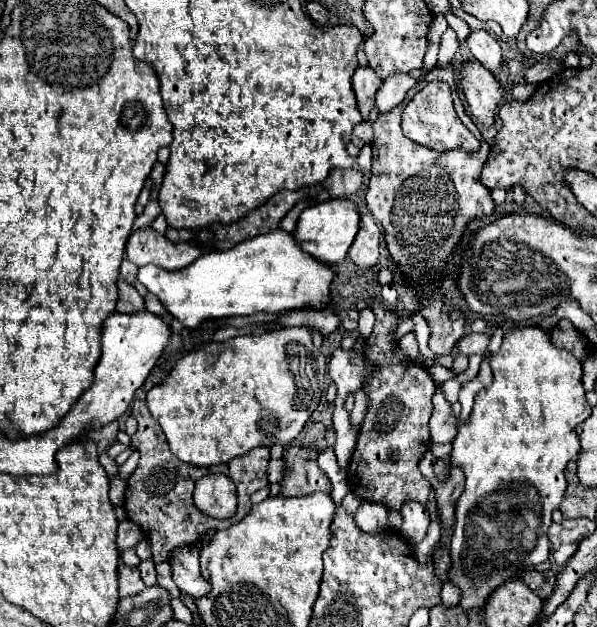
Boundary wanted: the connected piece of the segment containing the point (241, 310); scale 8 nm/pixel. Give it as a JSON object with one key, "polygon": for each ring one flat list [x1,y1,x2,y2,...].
{"polygon":[[273,230,271,234,249,238,231,250,207,252,183,270,167,272,155,264,147,264,139,268,137,280,155,294,183,326,197,328,207,318,249,316,305,306,323,308,329,304,333,272,327,264,305,254,293,234]]}

